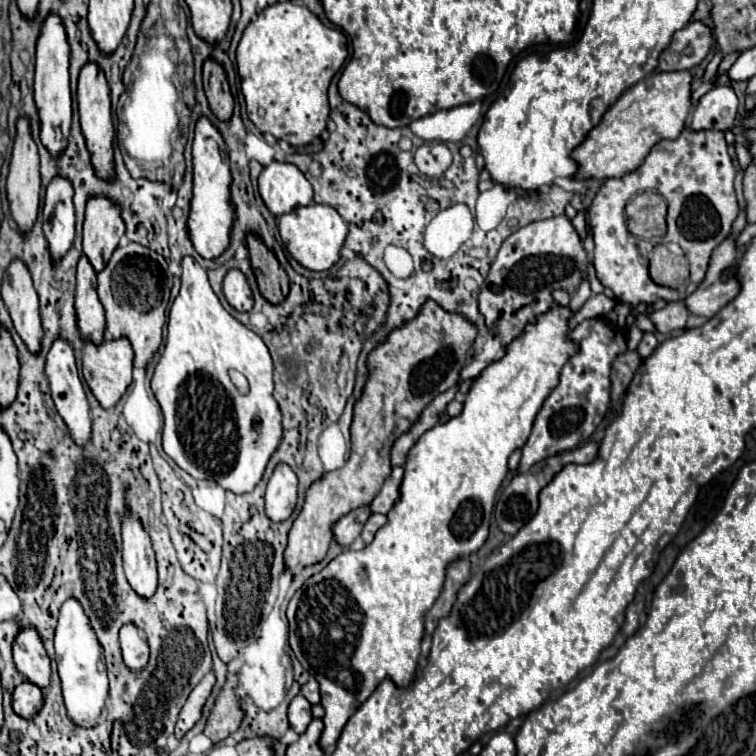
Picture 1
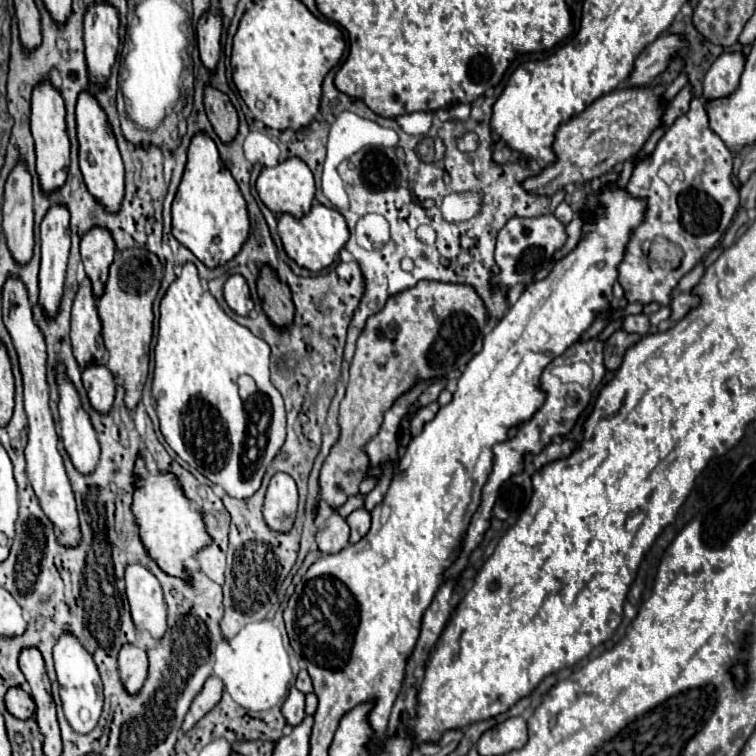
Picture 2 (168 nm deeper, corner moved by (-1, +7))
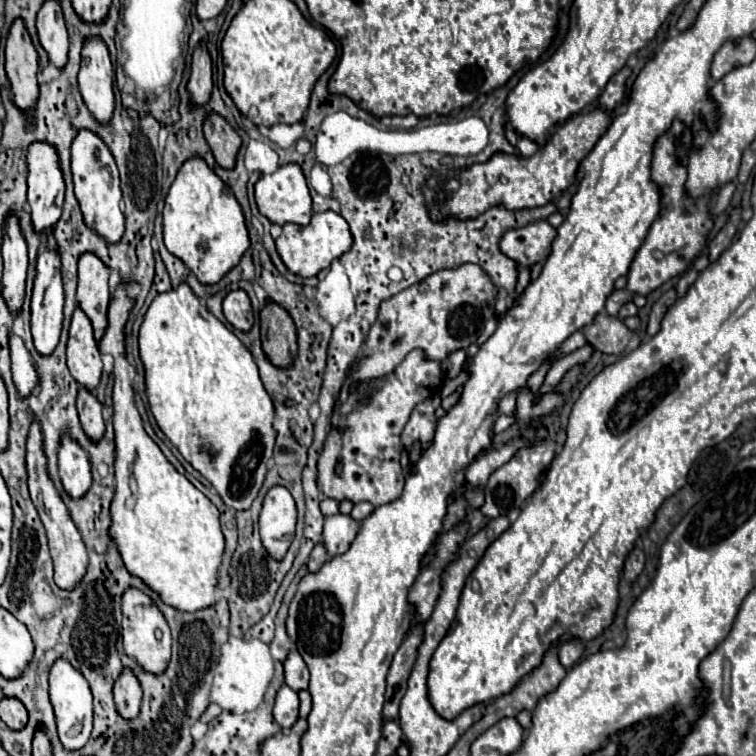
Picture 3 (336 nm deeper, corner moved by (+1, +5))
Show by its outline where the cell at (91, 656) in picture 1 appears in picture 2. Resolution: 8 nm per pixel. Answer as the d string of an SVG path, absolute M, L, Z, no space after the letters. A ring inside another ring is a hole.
M61 635L61 639L53 647L53 661L57 671L57 681L61 687L59 695L61 695L65 719L69 721L75 733L85 735L95 729L101 715L101 707L103 707L103 683L95 667L95 661L87 653L87 649L79 643L79 639L75 639L73 635Z

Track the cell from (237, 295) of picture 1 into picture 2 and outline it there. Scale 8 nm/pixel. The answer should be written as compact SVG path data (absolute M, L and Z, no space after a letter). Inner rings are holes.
M233 275L225 283L225 301L237 315L247 315L253 309L247 281L241 275Z

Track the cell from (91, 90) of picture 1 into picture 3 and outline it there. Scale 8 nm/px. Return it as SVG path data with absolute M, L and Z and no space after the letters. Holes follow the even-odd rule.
M81 129L77 133L77 137L73 139L71 169L73 169L73 181L75 181L75 197L81 205L87 227L97 231L101 237L105 237L111 243L119 241L125 231L125 227L123 227L125 219L123 219L123 213L119 207L121 205L121 185L119 185L119 171L117 171L115 159L111 155L109 147L105 145L105 141L101 141L101 137L97 137L93 131Z

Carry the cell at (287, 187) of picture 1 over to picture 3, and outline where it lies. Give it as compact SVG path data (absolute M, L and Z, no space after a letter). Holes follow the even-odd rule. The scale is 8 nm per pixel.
M287 163L279 167L273 175L261 175L261 179L255 183L255 201L257 201L259 211L271 223L309 225L311 221L311 195L309 195L309 187L307 187L303 169L297 163Z

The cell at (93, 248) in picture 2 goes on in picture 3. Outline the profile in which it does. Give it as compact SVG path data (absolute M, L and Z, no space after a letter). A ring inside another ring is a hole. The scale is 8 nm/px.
M83 253L79 257L77 301L85 315L91 319L95 339L99 341L107 327L109 267L95 253Z

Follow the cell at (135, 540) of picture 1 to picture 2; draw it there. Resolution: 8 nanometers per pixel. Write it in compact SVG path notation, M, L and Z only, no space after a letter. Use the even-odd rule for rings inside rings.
M129 565L125 583L135 629L151 633L153 639L161 639L167 631L167 611L159 581L147 567Z

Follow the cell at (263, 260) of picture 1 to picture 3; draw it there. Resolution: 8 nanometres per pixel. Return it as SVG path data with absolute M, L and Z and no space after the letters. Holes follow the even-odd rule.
M267 301L259 313L259 321L263 351L271 363L277 367L291 365L297 355L297 329L287 309L275 301Z

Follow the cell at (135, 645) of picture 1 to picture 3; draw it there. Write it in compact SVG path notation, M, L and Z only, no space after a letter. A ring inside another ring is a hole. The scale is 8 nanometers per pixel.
M125 667L121 671L121 677L115 681L113 687L113 695L115 695L115 705L117 711L125 717L125 719L133 719L139 715L139 705L141 705L141 685L133 673L133 669Z

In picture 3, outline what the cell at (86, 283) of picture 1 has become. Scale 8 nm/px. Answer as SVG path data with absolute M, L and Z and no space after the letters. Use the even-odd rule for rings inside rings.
M79 305L73 313L73 321L71 321L71 329L69 329L67 367L79 385L83 385L87 389L97 387L101 369L103 369L101 353L99 353L97 341L93 337L91 321Z

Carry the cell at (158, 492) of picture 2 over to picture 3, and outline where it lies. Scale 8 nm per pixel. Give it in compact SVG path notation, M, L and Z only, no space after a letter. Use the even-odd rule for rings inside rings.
M121 283L113 291L111 305L107 311L107 329L99 341L99 351L103 355L111 355L115 359L113 363L113 425L115 425L115 497L111 503L111 519L113 525L109 529L109 535L119 547L119 553L123 557L123 563L129 573L141 577L153 591L161 595L161 599L177 607L181 611L197 611L213 605L215 595L213 587L217 583L217 569L223 557L223 547L225 539L219 527L219 511L217 507L199 491L195 489L185 475L177 473L175 467L165 459L161 449L149 439L149 435L143 429L141 415L135 407L135 391L133 391L133 381L135 381L135 367L131 365L127 357L127 347L125 347L125 325L129 321L131 309L133 309L133 297L129 295L129 287L133 283Z

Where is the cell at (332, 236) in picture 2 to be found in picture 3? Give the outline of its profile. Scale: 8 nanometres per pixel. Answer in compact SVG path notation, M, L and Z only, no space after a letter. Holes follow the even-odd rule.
M325 211L313 213L311 223L305 227L291 223L283 225L283 233L277 237L277 253L291 273L301 277L315 277L321 269L327 269L335 257L341 257L351 247L351 243L353 237L349 233L347 221L335 211Z

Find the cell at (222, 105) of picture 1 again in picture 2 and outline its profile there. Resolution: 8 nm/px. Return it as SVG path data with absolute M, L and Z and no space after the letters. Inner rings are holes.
M213 87L205 89L205 113L213 125L213 131L223 143L231 143L237 135L237 111L229 97Z

